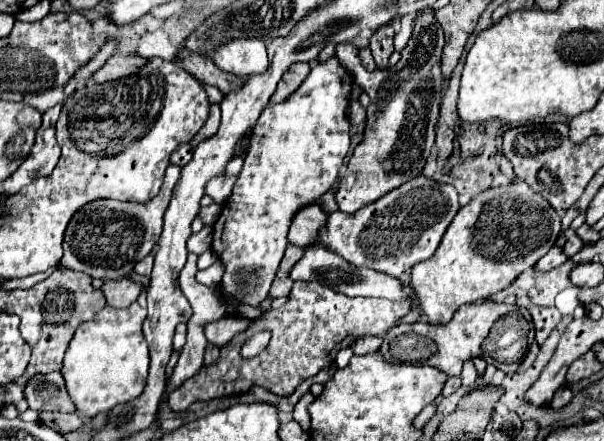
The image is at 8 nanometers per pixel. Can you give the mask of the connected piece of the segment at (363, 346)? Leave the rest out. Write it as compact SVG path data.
M365 336L365 338L357 339L351 346L354 354L363 355L367 352L375 352L381 346L383 336Z

